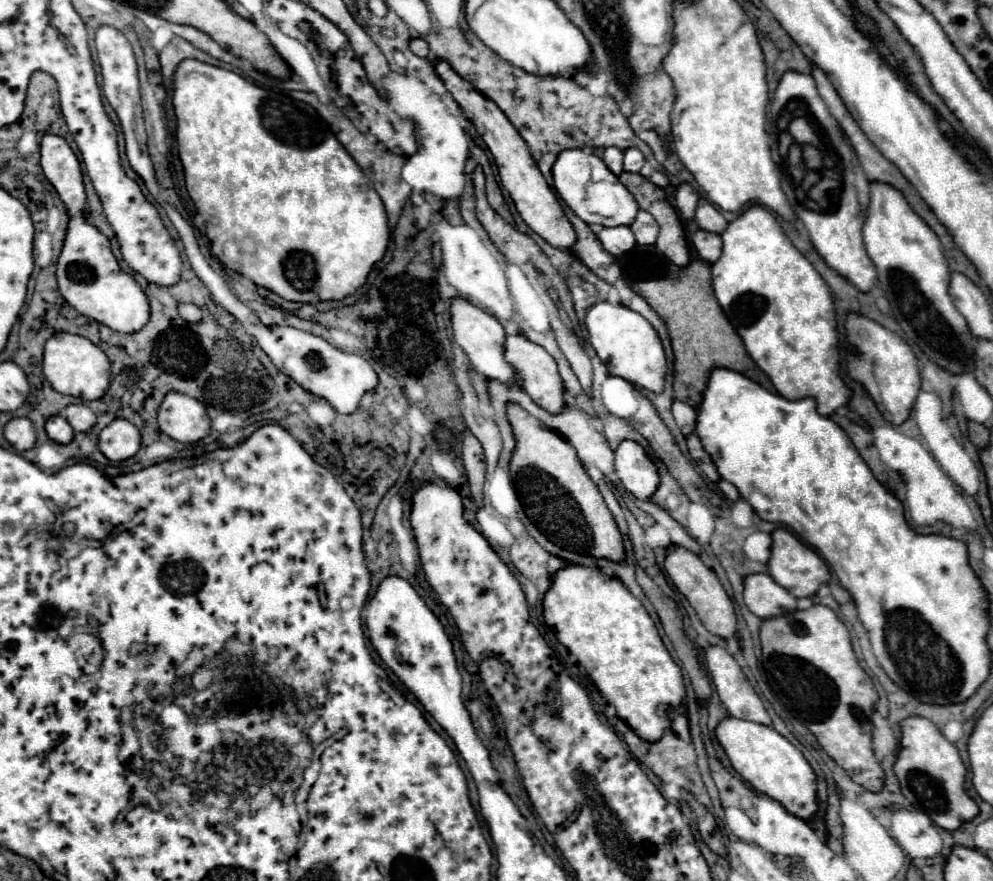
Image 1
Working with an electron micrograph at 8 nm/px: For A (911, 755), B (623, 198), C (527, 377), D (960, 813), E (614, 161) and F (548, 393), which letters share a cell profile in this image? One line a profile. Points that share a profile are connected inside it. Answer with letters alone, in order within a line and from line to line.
A D
B
C F
E

